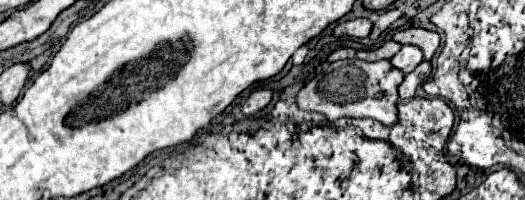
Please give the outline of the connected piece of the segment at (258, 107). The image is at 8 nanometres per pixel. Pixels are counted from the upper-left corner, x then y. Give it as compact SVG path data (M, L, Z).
M267 88L255 90L255 92L247 98L247 102L243 104L243 108L241 108L243 114L245 114L245 116L253 116L253 114L261 112L261 110L271 102L271 96L273 96L273 92L267 90Z

